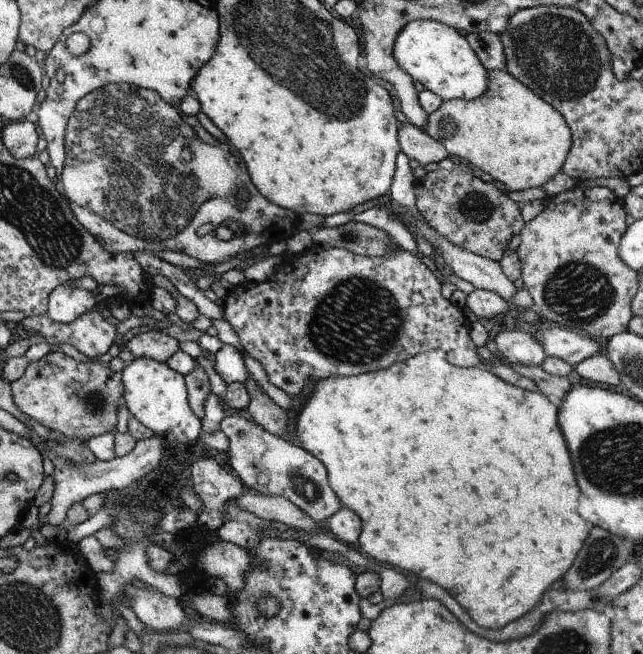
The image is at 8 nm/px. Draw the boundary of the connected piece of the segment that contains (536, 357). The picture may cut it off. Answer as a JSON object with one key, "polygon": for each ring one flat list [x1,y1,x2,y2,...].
{"polygon":[[496,330,492,335,498,354,508,362,528,366,541,366,547,357,535,336,524,330]]}

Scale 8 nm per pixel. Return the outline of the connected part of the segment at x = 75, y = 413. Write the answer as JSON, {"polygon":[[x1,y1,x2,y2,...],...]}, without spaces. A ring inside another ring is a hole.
{"polygon":[[62,351,46,353,40,360,31,362,26,367,25,376,11,382,11,391,13,401,26,416,69,439,92,438,105,432,116,432,116,409,125,403,121,372,113,372,106,363,77,362]]}

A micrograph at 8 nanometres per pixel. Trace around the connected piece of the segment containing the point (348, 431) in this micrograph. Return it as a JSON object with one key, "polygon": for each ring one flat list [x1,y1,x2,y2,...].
{"polygon":[[426,351,406,362,396,362,386,370,366,372,360,376,342,375,318,379,296,416,296,438,304,450,311,452,327,468,328,484,343,506,361,518,361,533,357,542,364,556,376,562,392,564,394,568,406,570,410,574,416,574,442,586,456,598,456,602,464,610,470,608,470,618,476,624,500,630,508,622,524,616,524,608,526,612,530,612,538,604,544,590,548,590,552,582,560,580,564,572,570,568,574,556,584,544,584,538,588,536,588,524,580,518,576,510,578,504,576,476,570,452,556,422,558,409,541,392,527,391,507,383,492,374,488,367,451,365,437,352]]}

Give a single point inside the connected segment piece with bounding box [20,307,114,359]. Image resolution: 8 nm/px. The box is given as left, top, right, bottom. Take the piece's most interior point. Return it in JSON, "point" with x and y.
{"point":[90,333]}

